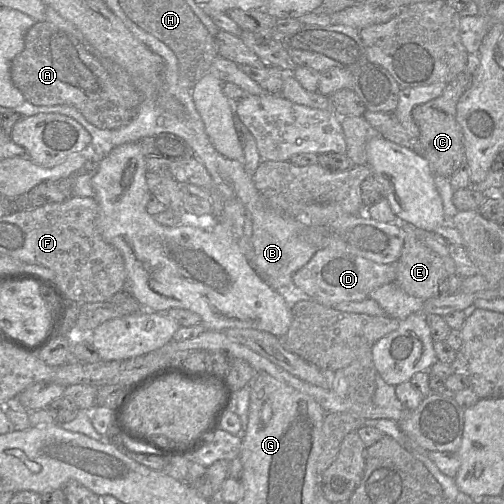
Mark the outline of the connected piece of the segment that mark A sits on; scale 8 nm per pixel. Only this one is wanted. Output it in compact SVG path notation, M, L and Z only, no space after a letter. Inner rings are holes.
M48 21L35 22L27 31L23 50L12 60L10 76L25 101L36 106L71 106L99 129L127 126L142 102L132 82L111 75L75 36Z

